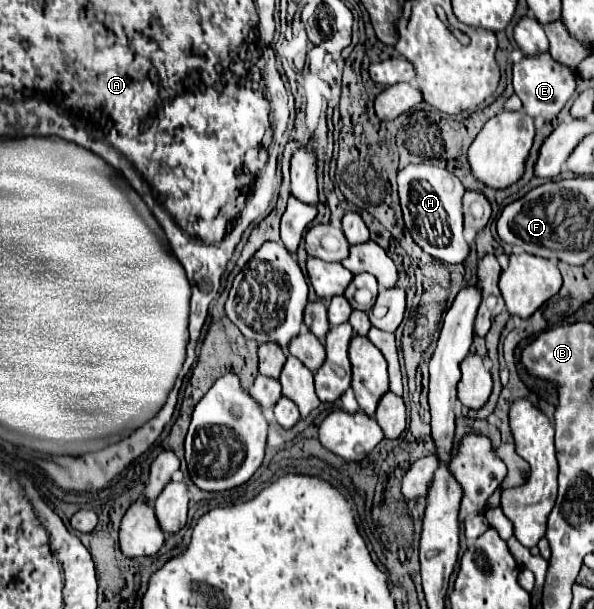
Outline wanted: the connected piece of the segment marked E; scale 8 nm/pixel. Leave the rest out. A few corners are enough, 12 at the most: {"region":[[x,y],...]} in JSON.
{"region":[[549,52],[513,66],[527,116],[551,122],[573,96],[577,76]]}

